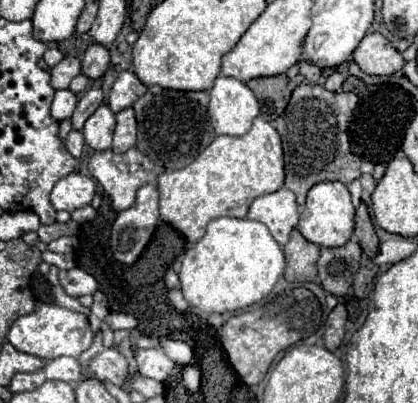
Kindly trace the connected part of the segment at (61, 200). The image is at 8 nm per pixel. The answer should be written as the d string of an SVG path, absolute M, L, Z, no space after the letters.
M70 172L54 184L50 202L56 210L74 212L82 206L88 206L94 198L94 192L96 192L96 182L90 176Z

